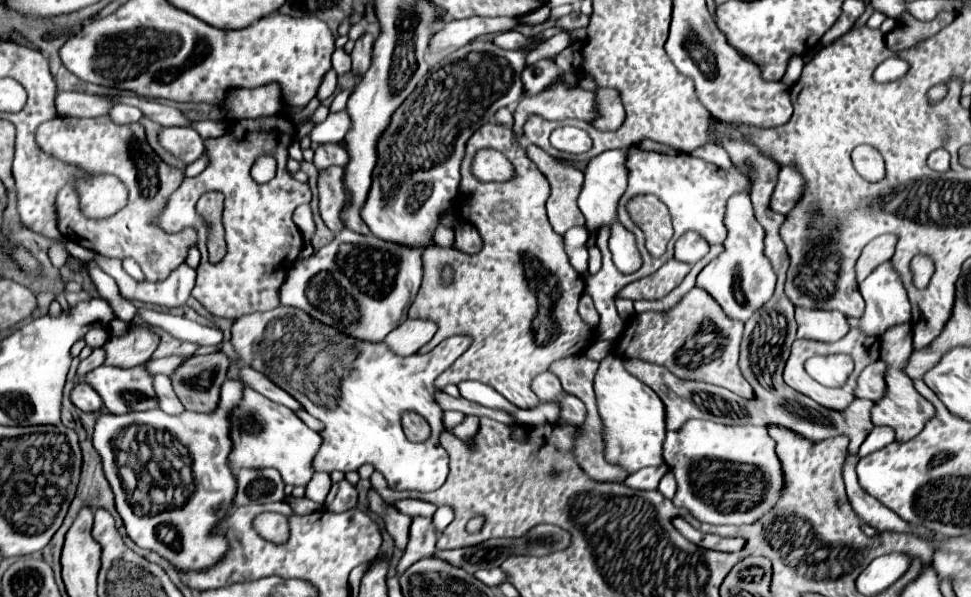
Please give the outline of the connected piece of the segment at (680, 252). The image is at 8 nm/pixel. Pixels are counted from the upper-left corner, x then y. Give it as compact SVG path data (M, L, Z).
M687 231L675 243L675 257L681 259L683 263L691 263L693 265L699 259L703 259L707 253L709 253L707 241L701 235L697 235L695 231Z

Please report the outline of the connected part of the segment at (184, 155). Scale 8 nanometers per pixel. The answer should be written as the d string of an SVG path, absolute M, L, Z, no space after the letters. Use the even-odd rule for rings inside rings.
M167 127L159 131L159 145L171 155L181 159L185 165L201 157L205 145L201 135L191 127Z

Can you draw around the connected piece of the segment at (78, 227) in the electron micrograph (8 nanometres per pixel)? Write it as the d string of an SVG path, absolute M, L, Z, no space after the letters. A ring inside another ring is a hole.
M107 115L95 119L55 117L37 127L35 141L47 155L53 155L63 163L77 165L85 173L111 173L119 177L129 191L127 205L121 211L105 219L89 219L81 213L75 185L65 185L63 191L57 193L55 205L59 231L71 241L99 255L135 259L141 265L147 281L167 279L169 273L187 259L187 251L197 245L197 231L193 227L183 229L179 235L167 235L149 221L155 211L159 211L167 203L167 197L181 185L185 175L179 169L165 165L155 155L145 139L145 129L141 127L141 123L117 125Z

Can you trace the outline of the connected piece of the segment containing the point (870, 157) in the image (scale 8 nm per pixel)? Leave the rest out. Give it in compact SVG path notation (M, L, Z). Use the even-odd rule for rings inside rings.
M859 145L853 149L853 165L857 173L867 181L881 181L885 177L885 163L881 153L871 145Z

